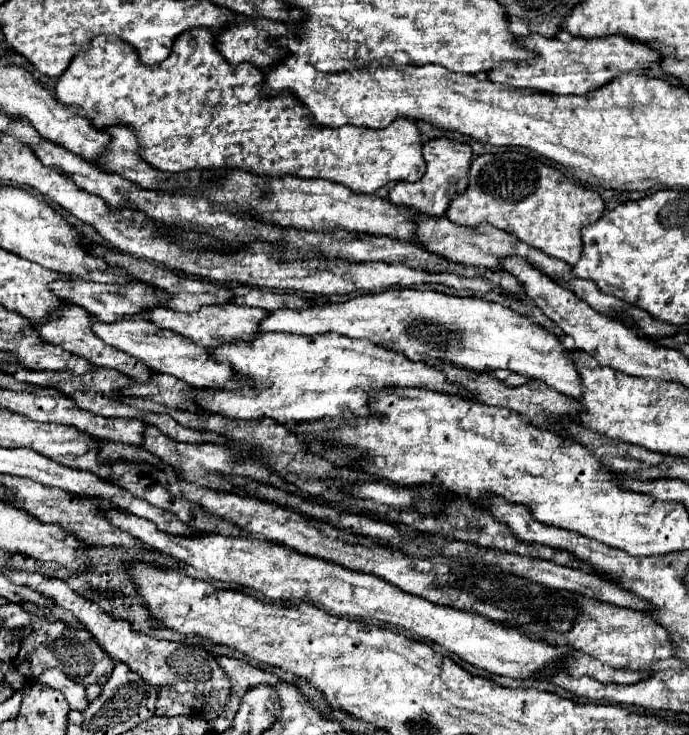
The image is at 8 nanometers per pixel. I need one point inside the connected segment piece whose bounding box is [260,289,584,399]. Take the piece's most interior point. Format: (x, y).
(467, 332)

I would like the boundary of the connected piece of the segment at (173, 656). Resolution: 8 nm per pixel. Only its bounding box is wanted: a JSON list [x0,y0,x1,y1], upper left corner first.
[4,569,228,719]

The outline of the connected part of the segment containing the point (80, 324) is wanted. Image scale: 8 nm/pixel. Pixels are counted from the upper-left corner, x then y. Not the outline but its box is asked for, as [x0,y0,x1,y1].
[32,303,154,383]

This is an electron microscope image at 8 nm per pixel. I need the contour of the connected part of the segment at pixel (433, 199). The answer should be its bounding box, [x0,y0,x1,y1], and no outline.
[388,139,472,217]

